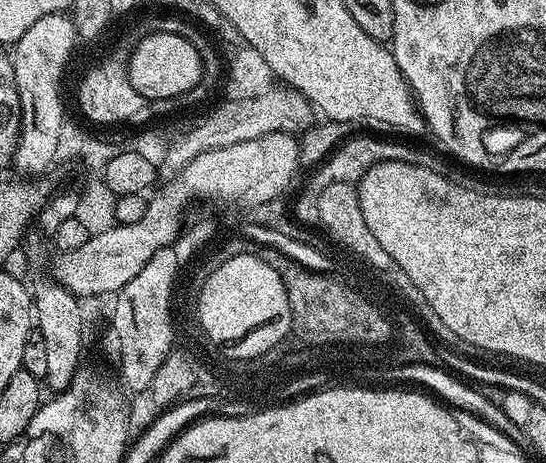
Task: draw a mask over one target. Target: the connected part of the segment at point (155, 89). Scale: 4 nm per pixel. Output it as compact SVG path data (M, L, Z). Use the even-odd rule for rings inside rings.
M147 32L142 38L144 38L143 41L136 47L134 45L129 54L129 75L132 86L142 97L146 98L147 102L153 103L156 100L168 100L172 97L180 99L186 92L199 88L203 64L196 47L188 39L182 38L177 33L165 32Z

